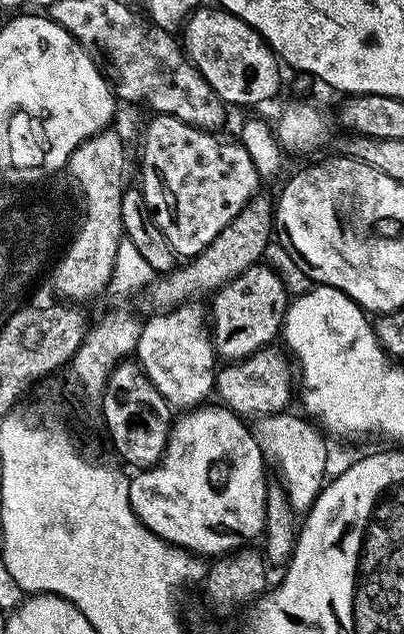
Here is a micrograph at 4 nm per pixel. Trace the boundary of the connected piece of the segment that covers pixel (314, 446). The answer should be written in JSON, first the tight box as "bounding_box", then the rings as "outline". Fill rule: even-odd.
{"bounding_box":[254,413,328,512],"outline":[[[292,413],[268,414],[255,423],[254,433],[265,463],[280,473],[278,482],[292,509],[307,512],[326,482],[323,474],[328,470],[328,446],[324,443],[325,435],[307,417]]]}

